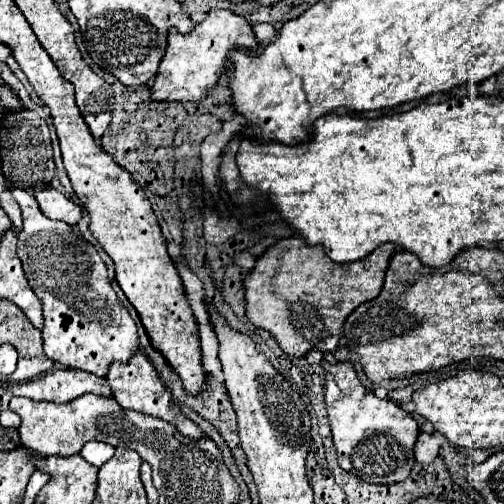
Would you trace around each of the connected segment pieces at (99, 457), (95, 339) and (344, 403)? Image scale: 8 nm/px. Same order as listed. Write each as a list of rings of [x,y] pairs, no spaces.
[[[88,442],[82,448],[80,454],[84,456],[86,462],[90,462],[90,464],[94,464],[94,466],[100,468],[102,464],[106,464],[114,456],[114,446],[104,444],[104,442]]]
[[[10,182],[8,190],[20,204],[24,222],[18,234],[18,258],[22,260],[30,288],[44,304],[44,354],[64,368],[106,376],[114,360],[128,362],[128,356],[140,348],[136,322],[110,286],[106,264],[76,226],[40,214],[34,194]]]
[[[324,362],[322,366],[326,370],[326,386],[324,386],[326,408],[328,408],[328,418],[330,418],[330,428],[332,428],[332,438],[338,452],[340,468],[346,472],[358,474],[358,478],[370,484],[392,484],[392,482],[402,482],[404,478],[408,478],[412,462],[414,462],[410,454],[420,432],[416,420],[410,414],[406,414],[400,406],[396,406],[392,400],[380,400],[374,392],[368,392],[360,384],[352,362],[338,362],[338,364]]]

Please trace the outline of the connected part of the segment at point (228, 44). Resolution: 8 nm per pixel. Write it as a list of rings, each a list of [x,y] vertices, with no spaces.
[[[210,10],[206,18],[192,28],[188,34],[180,34],[176,28],[168,30],[168,48],[166,54],[158,66],[156,80],[152,86],[152,100],[154,102],[198,102],[208,96],[208,90],[212,90],[218,82],[218,78],[226,72],[224,64],[228,60],[228,50],[254,50],[258,48],[258,40],[254,38],[252,26],[238,14],[232,14],[228,10]]]

